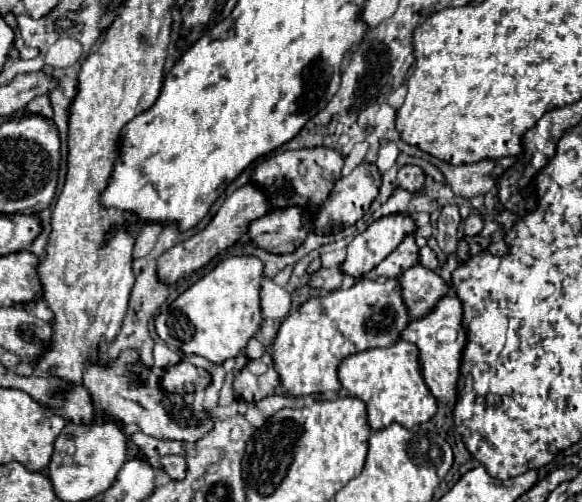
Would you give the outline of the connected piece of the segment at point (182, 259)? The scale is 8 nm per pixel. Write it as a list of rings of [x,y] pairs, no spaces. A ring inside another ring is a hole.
[[[245,185],[245,187],[239,187],[233,195],[229,195],[221,209],[217,211],[217,215],[211,219],[211,223],[195,233],[193,237],[181,241],[179,245],[171,247],[169,251],[165,251],[159,261],[157,261],[157,273],[159,273],[159,279],[163,283],[175,283],[177,279],[201,269],[203,265],[207,265],[211,261],[213,255],[217,255],[219,251],[227,249],[229,245],[233,245],[235,241],[239,241],[247,229],[249,229],[249,223],[267,215],[269,213],[269,201],[265,201],[265,193],[261,193],[261,189],[257,189],[257,185]]]

